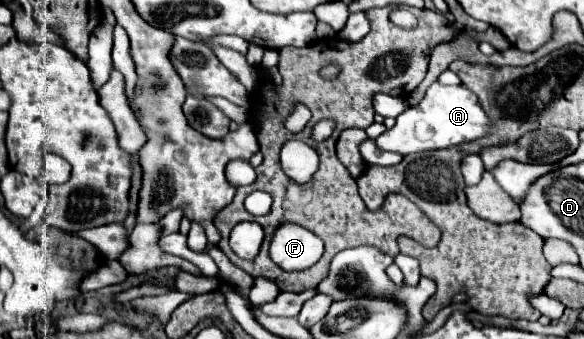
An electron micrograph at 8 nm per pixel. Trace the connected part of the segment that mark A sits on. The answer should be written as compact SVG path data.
M434 82L422 102L418 106L406 108L398 118L396 126L392 130L382 132L376 138L376 144L380 150L390 150L398 154L414 154L424 150L438 150L438 148L450 148L464 142L472 142L478 138L484 138L490 134L492 122L482 110L478 96L470 92L466 86L442 86L440 82Z

